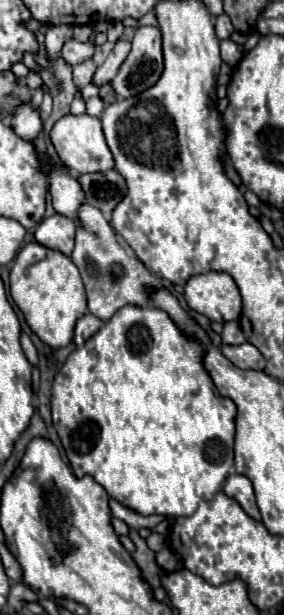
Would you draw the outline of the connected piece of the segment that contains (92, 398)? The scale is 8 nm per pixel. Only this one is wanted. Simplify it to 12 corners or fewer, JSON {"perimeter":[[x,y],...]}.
{"perimeter":[[125,306],[53,380],[73,474],[191,516],[233,466],[205,350]]}

